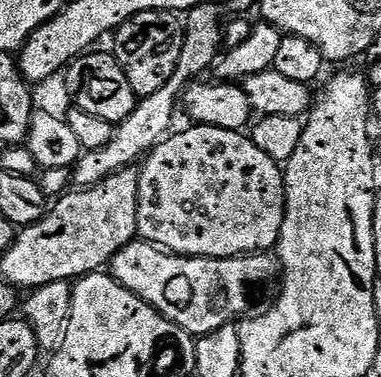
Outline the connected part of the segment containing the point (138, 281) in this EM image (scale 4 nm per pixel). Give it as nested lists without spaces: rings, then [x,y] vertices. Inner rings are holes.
[[[141,239],[121,249],[110,260],[108,272],[157,313],[198,339],[253,314],[254,300],[262,292],[274,295],[280,288],[278,259],[269,252],[244,257],[179,257]]]

